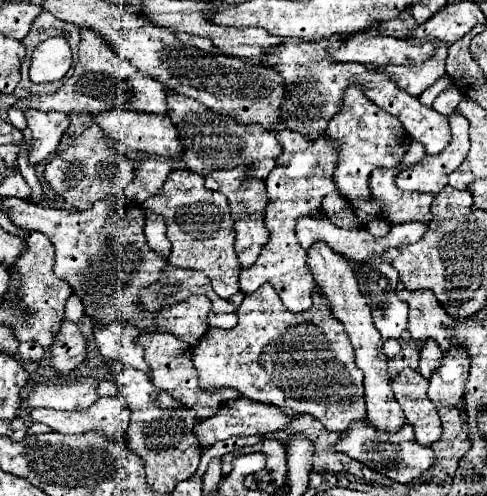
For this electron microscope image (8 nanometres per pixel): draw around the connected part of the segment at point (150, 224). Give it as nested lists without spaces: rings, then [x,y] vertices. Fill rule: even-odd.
[[[144,209],[144,215],[146,215],[146,227],[144,227],[144,235],[150,243],[150,247],[164,259],[168,259],[170,251],[172,251],[172,243],[168,241],[166,237],[166,225],[164,225],[164,219],[150,211],[150,209]]]

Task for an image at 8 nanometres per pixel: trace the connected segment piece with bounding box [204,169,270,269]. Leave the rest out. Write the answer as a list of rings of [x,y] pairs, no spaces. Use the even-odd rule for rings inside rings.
[[[228,169],[228,171],[214,171],[206,177],[204,187],[218,191],[228,197],[228,205],[232,211],[234,231],[236,231],[236,255],[240,259],[240,267],[248,269],[256,263],[262,247],[268,243],[268,227],[264,223],[264,211],[268,205],[268,193],[264,187],[264,181],[260,179],[244,179],[246,169]]]

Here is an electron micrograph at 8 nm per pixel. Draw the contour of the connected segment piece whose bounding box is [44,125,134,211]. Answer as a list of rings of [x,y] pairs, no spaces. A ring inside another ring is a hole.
[[[90,127],[80,135],[80,145],[72,145],[66,151],[54,155],[44,169],[44,177],[50,185],[50,189],[60,195],[68,205],[72,205],[78,211],[90,209],[100,199],[110,199],[116,195],[122,195],[128,183],[134,179],[134,167],[132,161],[118,155],[114,149],[110,149],[104,131],[98,127]]]

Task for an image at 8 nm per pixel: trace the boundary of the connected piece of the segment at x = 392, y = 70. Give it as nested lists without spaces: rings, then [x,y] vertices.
[[[436,43],[436,55],[428,59],[428,63],[414,65],[414,67],[398,67],[398,65],[388,65],[384,71],[388,77],[392,77],[394,83],[398,83],[400,89],[408,91],[410,95],[420,95],[424,89],[428,89],[432,83],[436,83],[446,71],[444,71],[444,61],[446,61],[446,45]]]

